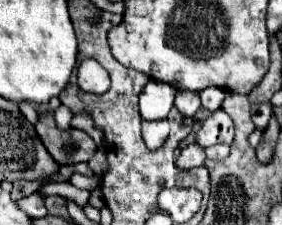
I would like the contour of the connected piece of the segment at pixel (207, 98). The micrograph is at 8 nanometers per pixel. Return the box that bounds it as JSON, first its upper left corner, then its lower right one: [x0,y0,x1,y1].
[201,87,225,111]

